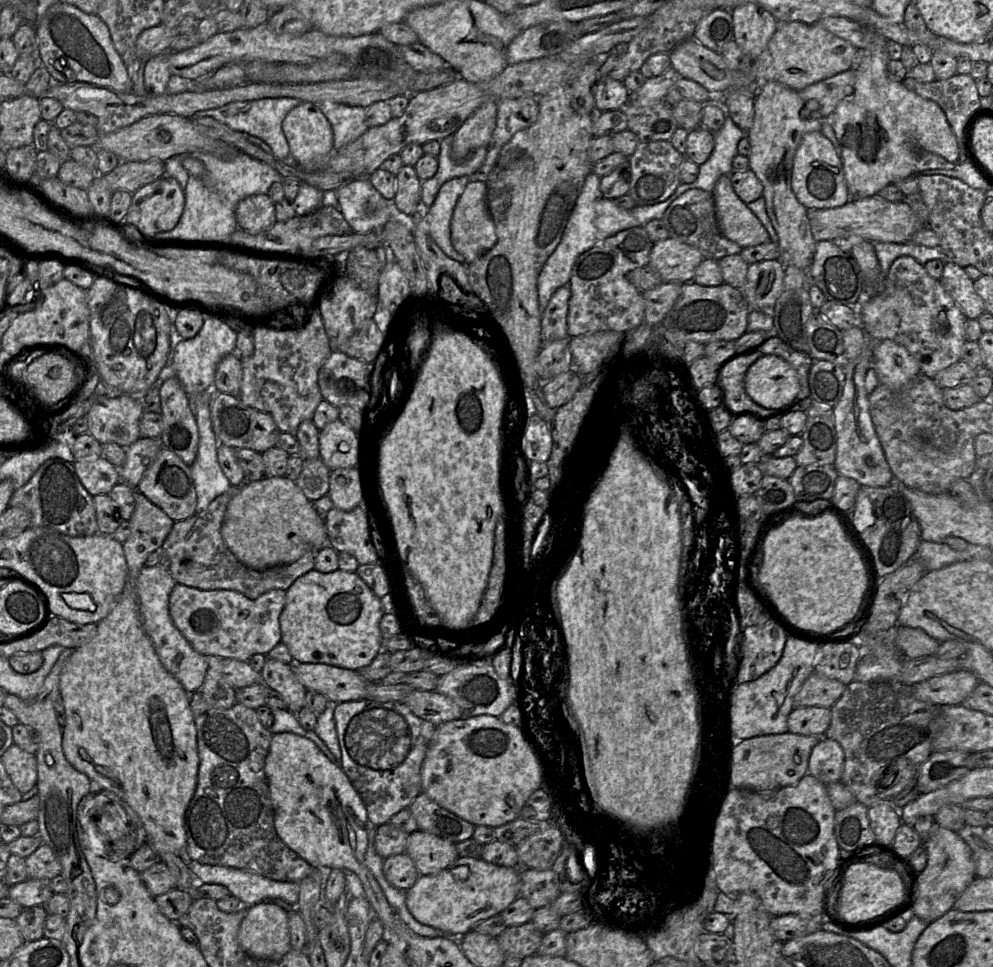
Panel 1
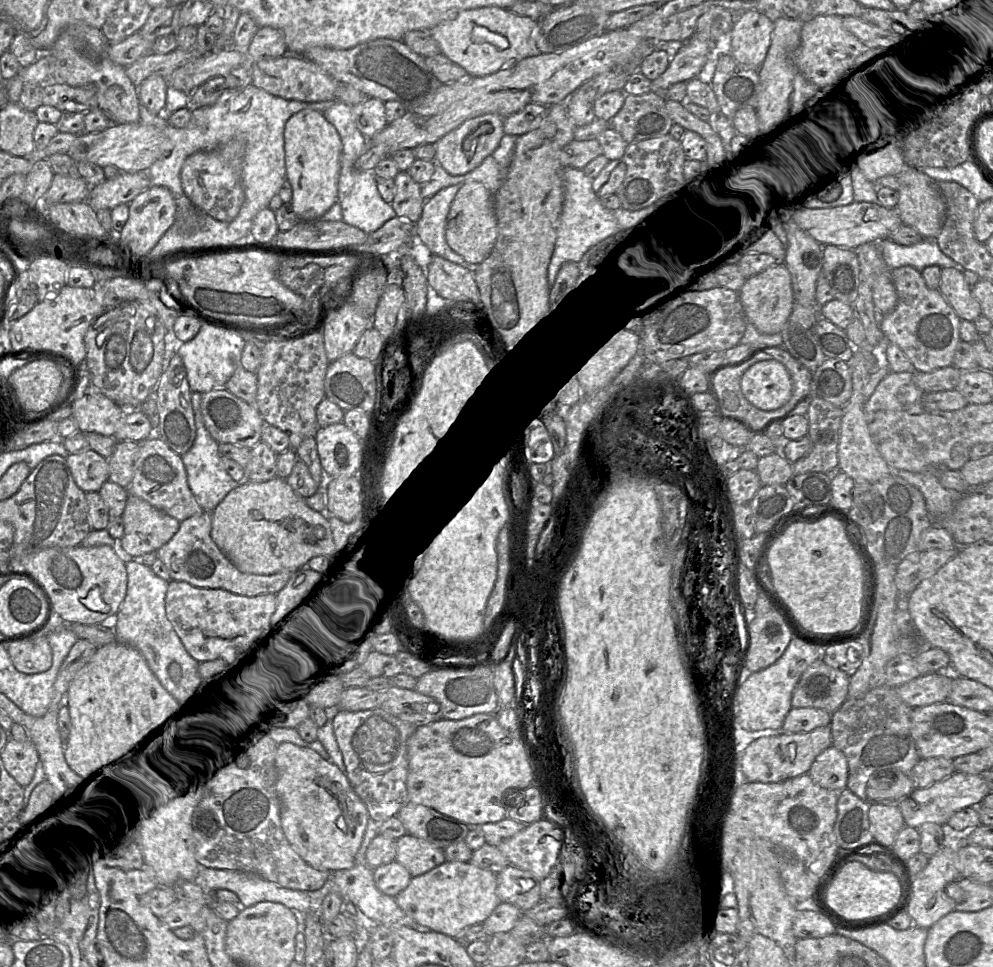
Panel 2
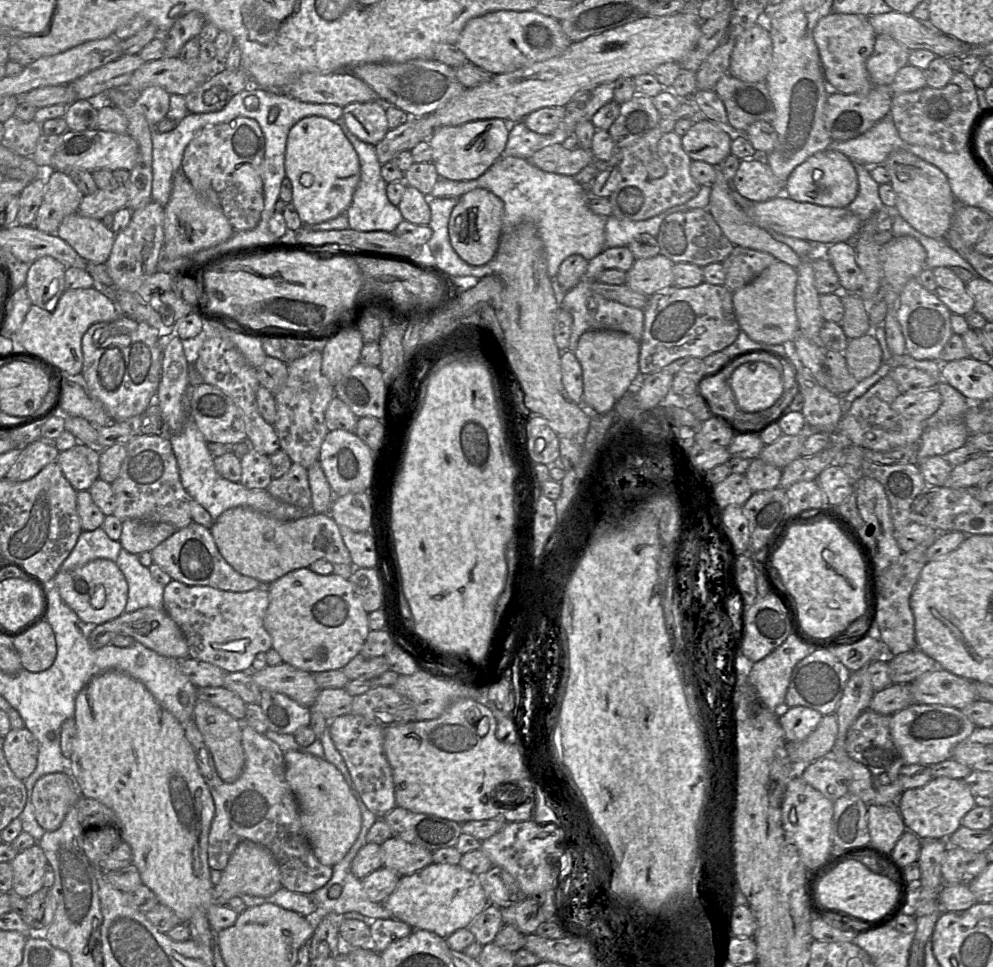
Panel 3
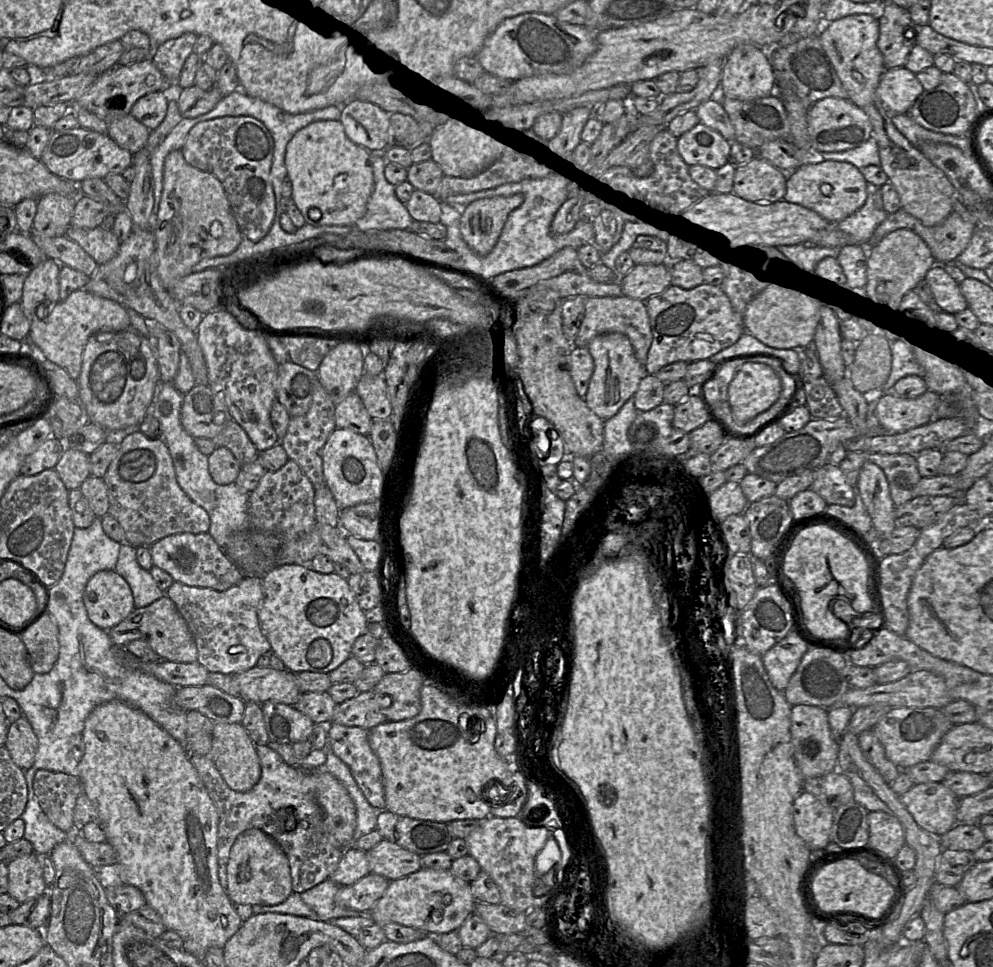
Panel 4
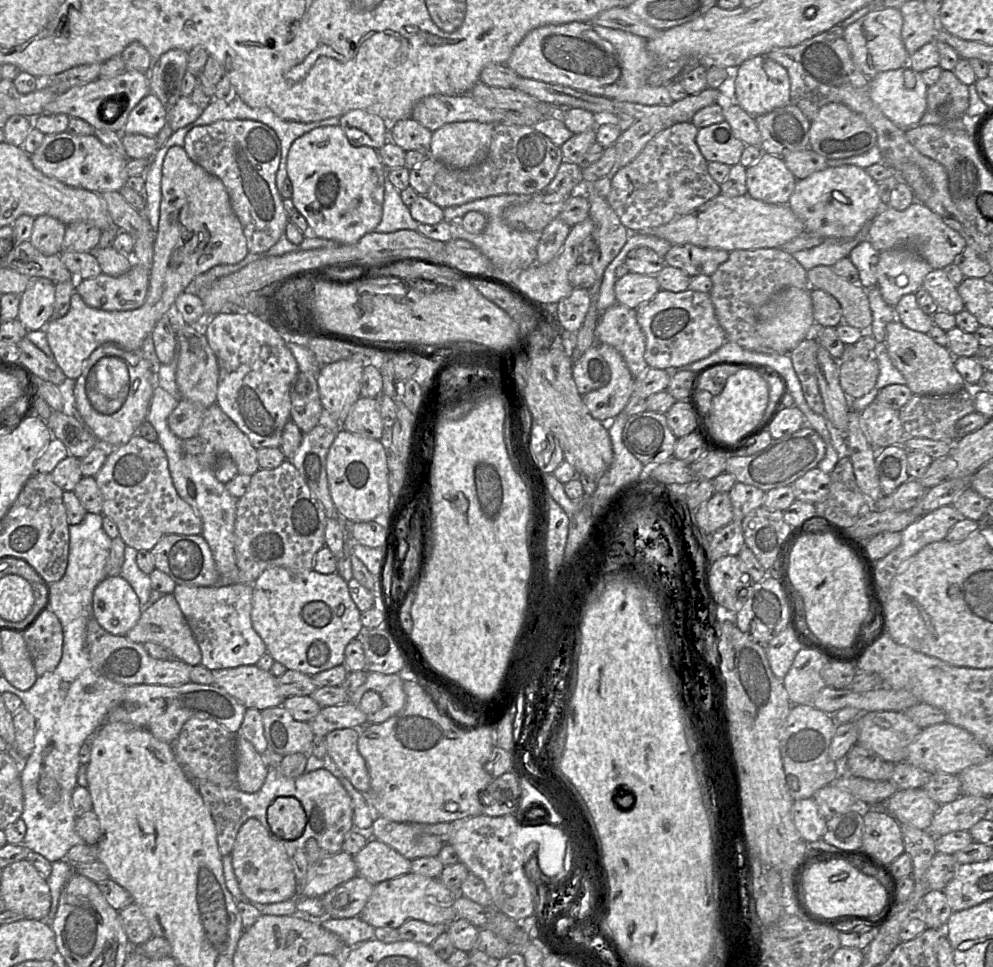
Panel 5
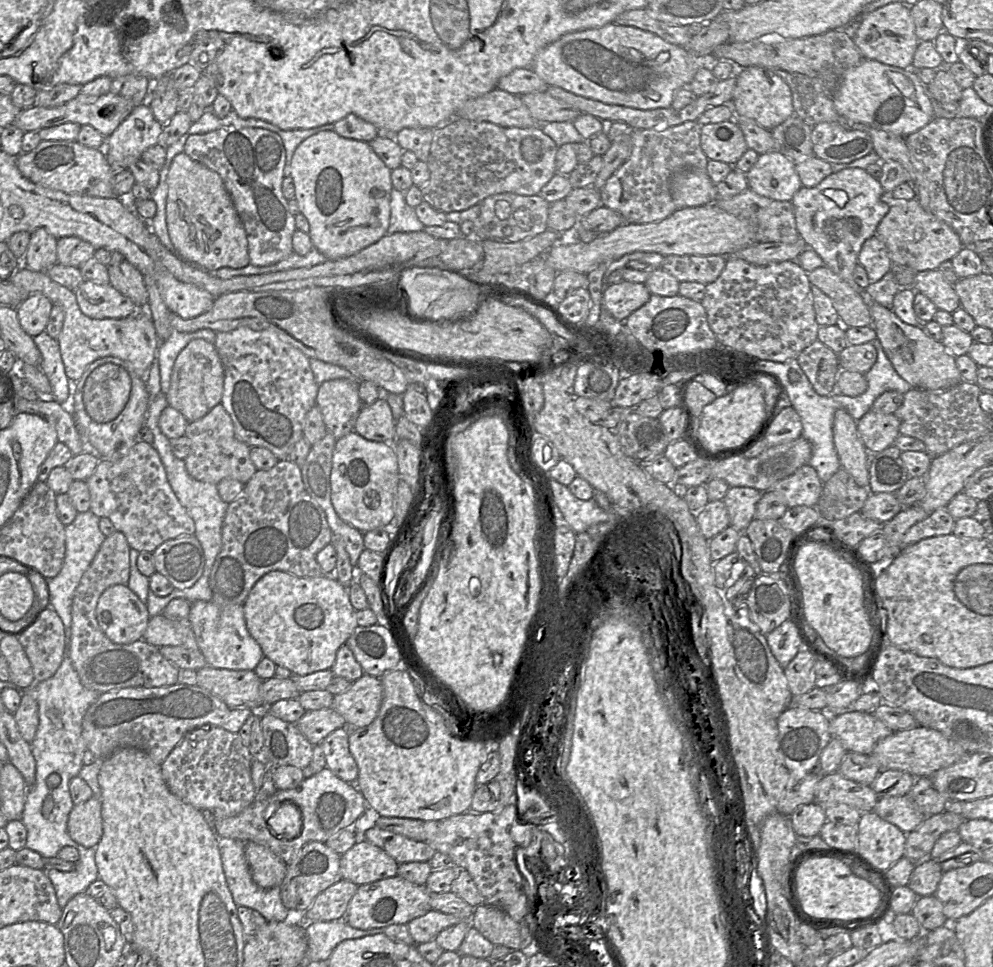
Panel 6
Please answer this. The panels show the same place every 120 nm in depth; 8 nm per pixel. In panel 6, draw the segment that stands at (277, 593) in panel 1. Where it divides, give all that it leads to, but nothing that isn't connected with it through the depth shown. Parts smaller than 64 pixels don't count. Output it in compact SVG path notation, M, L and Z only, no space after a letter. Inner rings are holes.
M212 601L192 602L188 622L207 666L228 670L254 671L264 657L260 645L247 629L244 608L241 604L221 606Z

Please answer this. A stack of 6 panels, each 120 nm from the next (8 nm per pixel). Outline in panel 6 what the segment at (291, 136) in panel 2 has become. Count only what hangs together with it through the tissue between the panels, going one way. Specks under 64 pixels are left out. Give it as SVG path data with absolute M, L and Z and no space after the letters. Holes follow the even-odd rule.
M334 130L320 131L306 138L296 148L291 161L290 176L293 178L299 209L309 222L312 243L327 260L352 256L387 234L393 189L391 170L369 143L342 137Z

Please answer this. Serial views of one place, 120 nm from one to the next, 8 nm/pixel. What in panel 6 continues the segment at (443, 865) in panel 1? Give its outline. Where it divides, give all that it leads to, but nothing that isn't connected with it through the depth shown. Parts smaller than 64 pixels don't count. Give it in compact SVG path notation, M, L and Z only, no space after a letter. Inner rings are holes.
M359 838L355 845L340 855L342 879L357 886L397 875L399 864L380 847Z

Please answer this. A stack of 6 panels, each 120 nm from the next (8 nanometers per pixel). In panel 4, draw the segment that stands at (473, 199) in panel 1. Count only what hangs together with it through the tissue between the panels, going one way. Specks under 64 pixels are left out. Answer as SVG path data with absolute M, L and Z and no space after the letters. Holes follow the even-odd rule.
M494 196L471 202L460 211L460 233L478 256L486 256L494 248L508 214L522 203L522 196Z

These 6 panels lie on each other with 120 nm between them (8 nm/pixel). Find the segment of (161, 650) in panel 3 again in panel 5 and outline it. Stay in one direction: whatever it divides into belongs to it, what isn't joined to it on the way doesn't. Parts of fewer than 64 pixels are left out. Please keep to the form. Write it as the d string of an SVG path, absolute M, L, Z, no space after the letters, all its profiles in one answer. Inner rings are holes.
M163 594L150 606L143 606L137 624L126 634L135 643L154 642L169 650L175 659L194 667L201 664L201 650L173 594Z

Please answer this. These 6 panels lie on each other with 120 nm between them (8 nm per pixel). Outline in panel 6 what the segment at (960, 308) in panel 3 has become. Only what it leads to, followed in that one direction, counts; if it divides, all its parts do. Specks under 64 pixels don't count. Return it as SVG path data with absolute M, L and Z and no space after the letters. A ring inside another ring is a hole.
M937 269L917 272L912 288L929 298L938 310L953 313L961 307L954 285Z

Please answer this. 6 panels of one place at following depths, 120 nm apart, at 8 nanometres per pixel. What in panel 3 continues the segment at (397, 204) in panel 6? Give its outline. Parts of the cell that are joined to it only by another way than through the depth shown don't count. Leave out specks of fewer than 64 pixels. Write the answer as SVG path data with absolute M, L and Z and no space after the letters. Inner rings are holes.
M342 116L334 122L341 127L347 140L355 149L360 163L360 179L353 193L352 201L345 211L349 222L349 228L357 231L395 231L396 227L404 220L404 218L399 208L391 204L387 198L387 183L384 181L380 173L382 164L377 158L375 146L361 141L352 134Z

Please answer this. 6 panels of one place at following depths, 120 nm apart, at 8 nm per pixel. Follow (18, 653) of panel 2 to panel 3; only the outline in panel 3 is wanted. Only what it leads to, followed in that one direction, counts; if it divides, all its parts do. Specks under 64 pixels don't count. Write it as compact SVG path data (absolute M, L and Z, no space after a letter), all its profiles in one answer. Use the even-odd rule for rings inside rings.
M47 619L13 639L23 669L41 672L52 666L57 655L55 634Z

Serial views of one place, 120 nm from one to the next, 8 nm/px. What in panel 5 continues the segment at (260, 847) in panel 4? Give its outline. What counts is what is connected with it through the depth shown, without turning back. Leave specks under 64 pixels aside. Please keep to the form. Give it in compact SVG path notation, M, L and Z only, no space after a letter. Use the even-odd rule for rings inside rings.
M250 818L241 826L230 855L239 888L249 902L264 905L298 896L297 881L285 848L270 837L257 819Z

